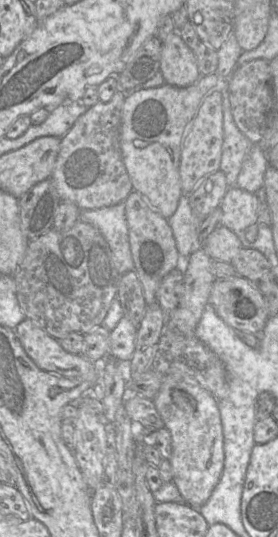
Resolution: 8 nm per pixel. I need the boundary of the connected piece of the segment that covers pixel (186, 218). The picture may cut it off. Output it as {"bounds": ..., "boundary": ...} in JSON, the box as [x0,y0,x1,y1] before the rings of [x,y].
{"bounds":[168,194,203,258],"boundary":[[[183,194],[175,213],[168,219],[180,257],[188,258],[193,252],[202,248],[197,238],[202,221],[203,219],[192,211],[188,195]]]}

